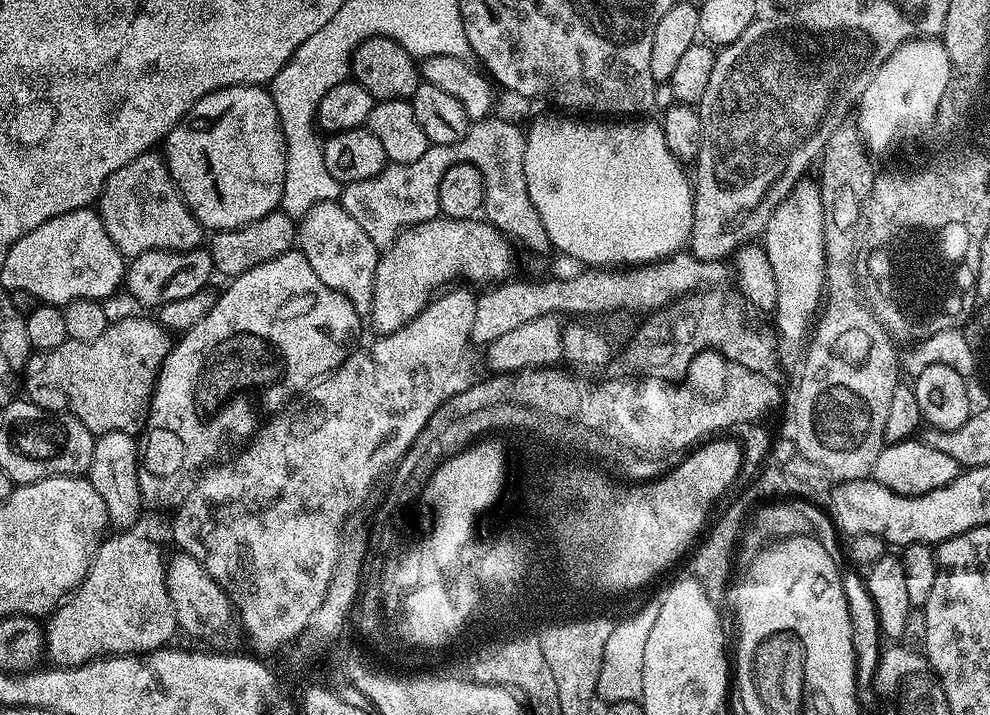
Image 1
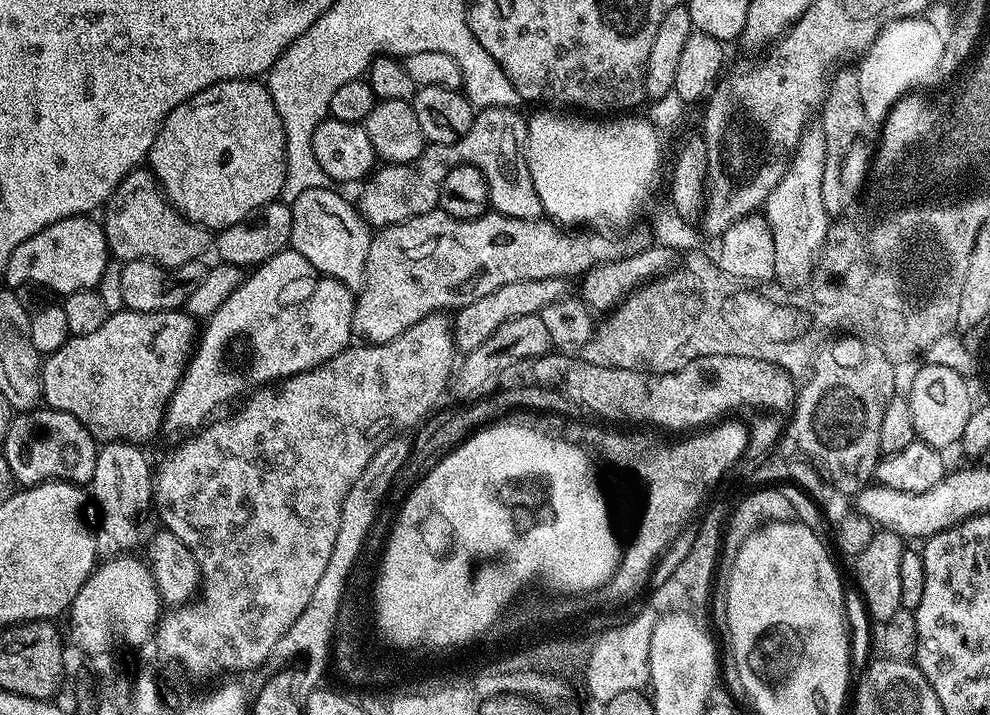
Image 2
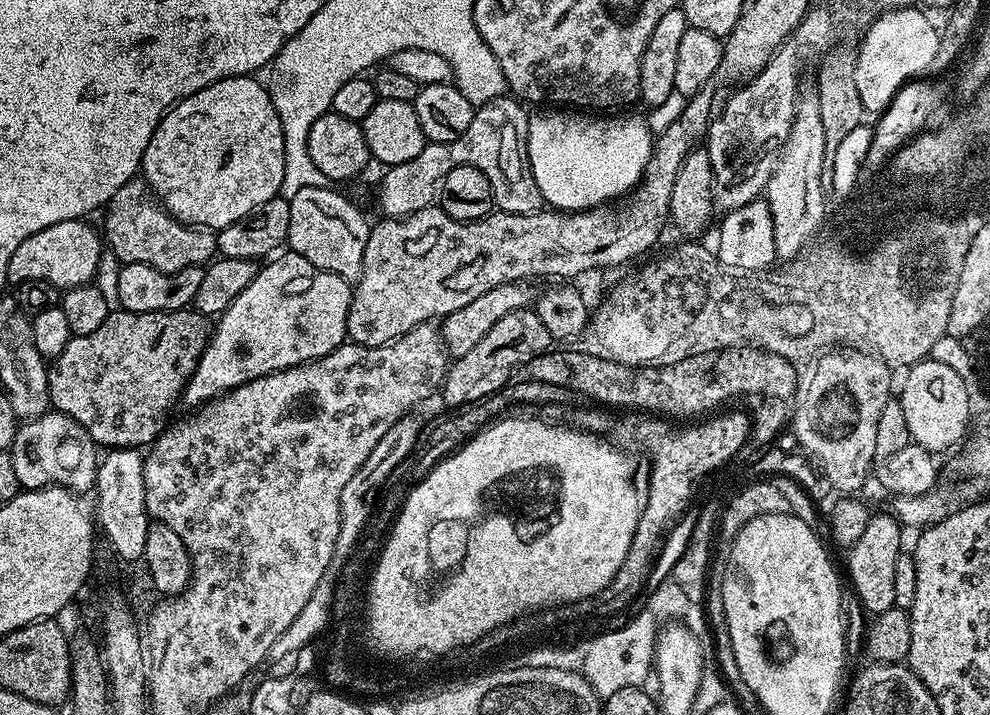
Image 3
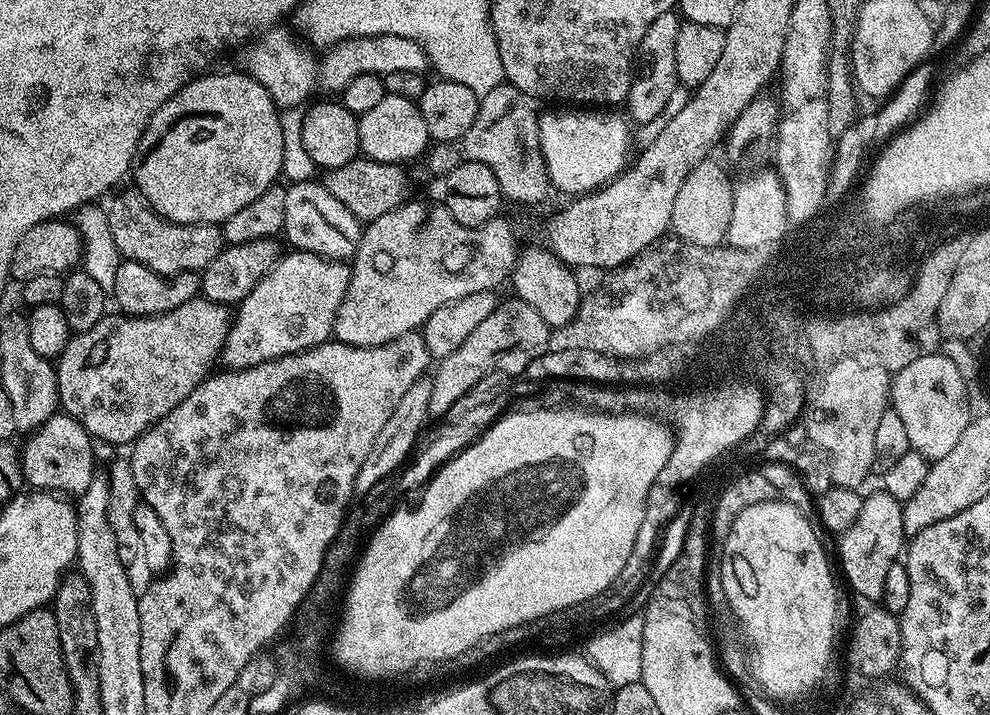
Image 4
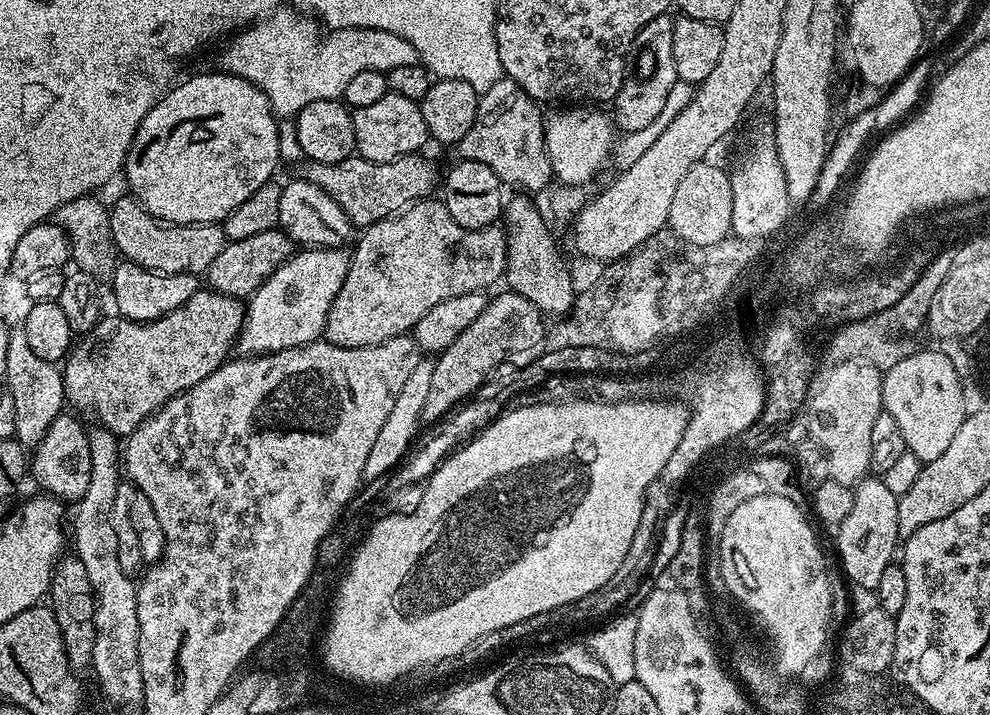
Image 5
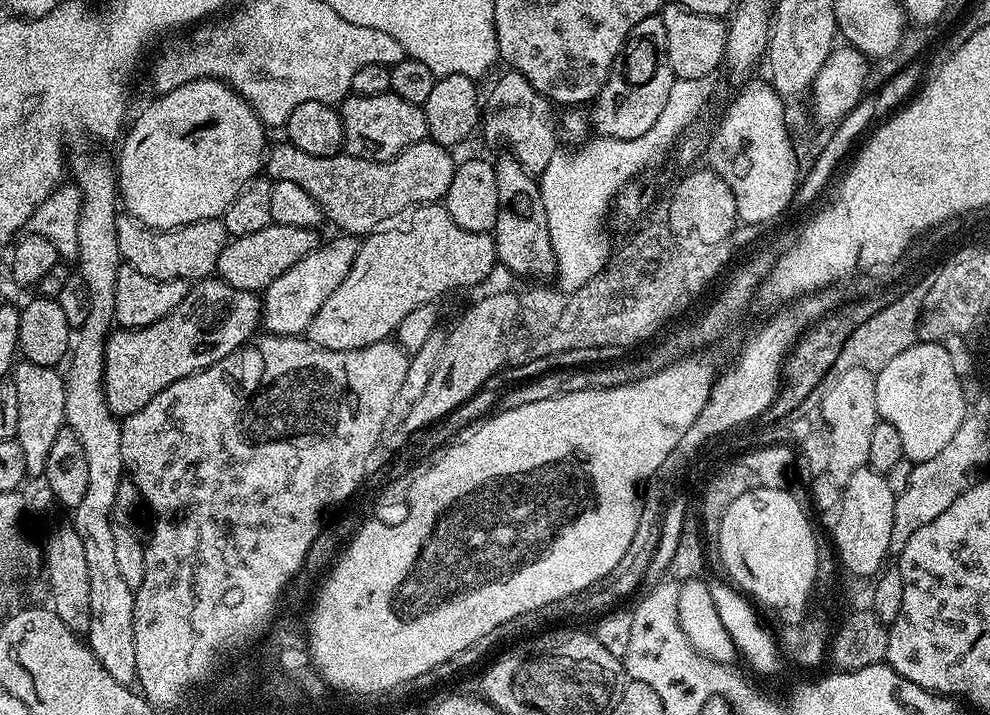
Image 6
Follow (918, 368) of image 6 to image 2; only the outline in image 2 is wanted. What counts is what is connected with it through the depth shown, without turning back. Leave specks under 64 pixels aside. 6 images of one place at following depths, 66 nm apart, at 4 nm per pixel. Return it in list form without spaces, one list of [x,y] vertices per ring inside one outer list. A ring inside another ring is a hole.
[[[927,362],[921,365],[912,380],[912,389],[906,392],[910,410],[914,414],[914,430],[923,443],[932,448],[948,450],[951,444],[953,447],[962,438],[966,422],[972,417],[974,403],[972,392],[968,389],[970,384],[963,375],[946,366],[934,366]]]

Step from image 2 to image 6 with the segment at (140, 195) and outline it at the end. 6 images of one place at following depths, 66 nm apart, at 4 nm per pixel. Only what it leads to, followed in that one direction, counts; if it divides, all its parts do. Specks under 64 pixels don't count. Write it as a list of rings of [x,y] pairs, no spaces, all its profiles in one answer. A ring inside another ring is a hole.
[[[117,215],[116,237],[121,261],[138,270],[138,274],[146,274],[146,278],[189,282],[209,279],[215,273],[218,258],[230,239],[223,219],[167,227],[147,228],[136,216]]]

